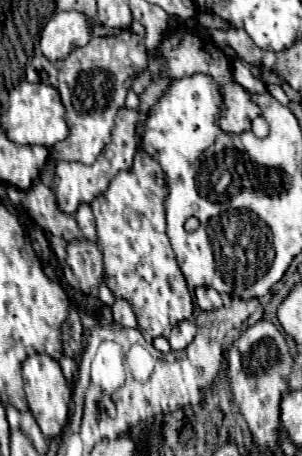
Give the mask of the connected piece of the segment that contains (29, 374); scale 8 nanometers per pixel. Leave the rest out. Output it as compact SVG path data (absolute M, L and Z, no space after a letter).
M33 355L23 363L23 379L25 379L25 395L29 401L29 409L35 415L43 435L57 437L63 431L63 425L67 425L69 415L69 401L71 401L71 389L67 387L67 381L61 373L61 367L55 359L47 355Z

